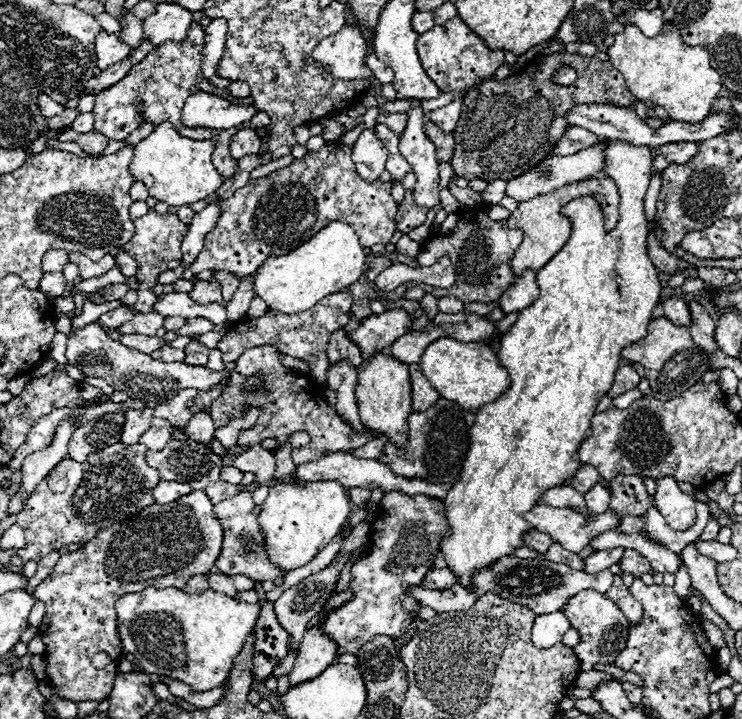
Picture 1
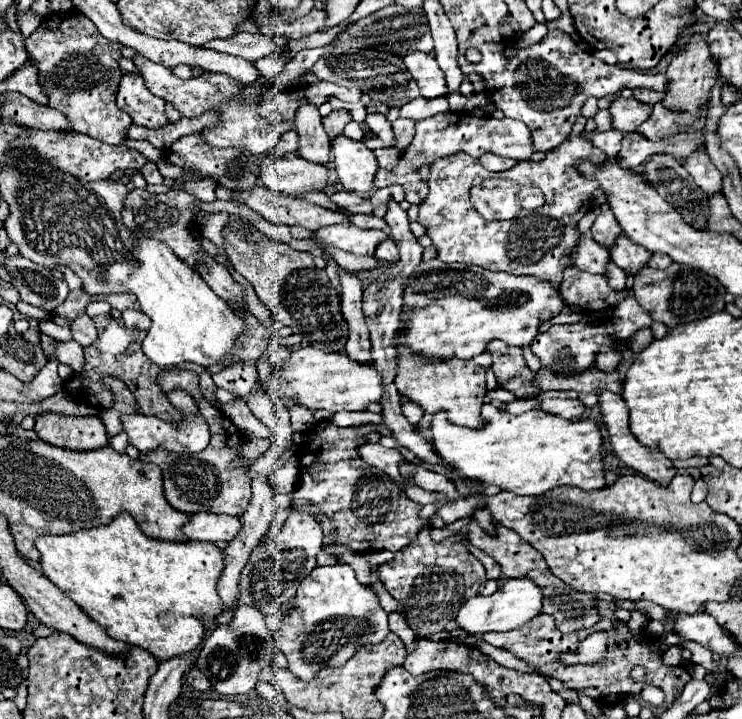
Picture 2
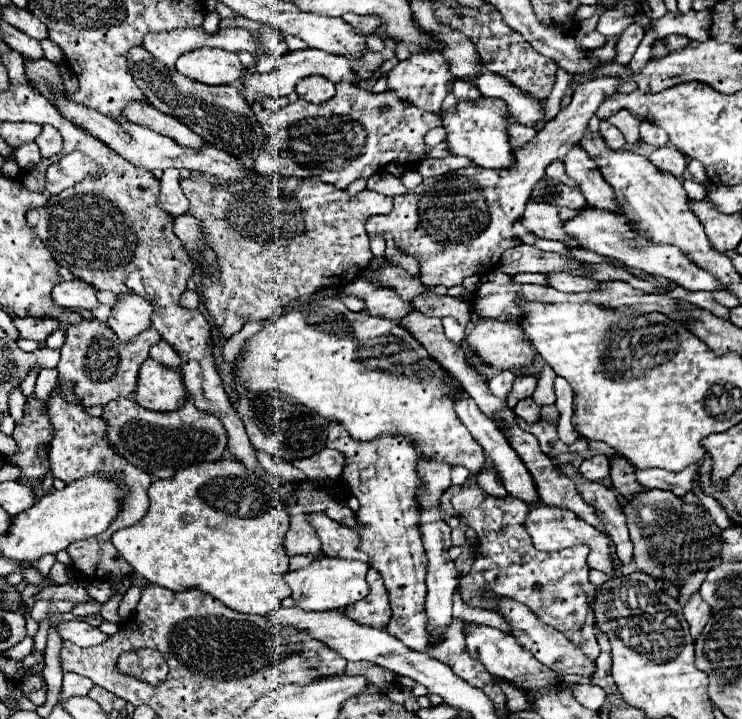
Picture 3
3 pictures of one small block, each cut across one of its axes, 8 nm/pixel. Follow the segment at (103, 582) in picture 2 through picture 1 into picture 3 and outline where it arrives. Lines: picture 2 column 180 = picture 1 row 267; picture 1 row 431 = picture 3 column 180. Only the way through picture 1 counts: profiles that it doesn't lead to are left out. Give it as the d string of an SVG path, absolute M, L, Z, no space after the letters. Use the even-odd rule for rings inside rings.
M216 460L196 464L194 468L184 468L170 480L152 482L148 488L148 498L150 508L144 518L134 526L118 530L112 536L112 544L132 564L134 572L150 584L168 590L196 588L236 612L262 616L278 608L278 604L290 596L290 588L282 578L288 572L290 560L284 548L290 516L274 488L266 480L252 476L244 464L236 460Z

